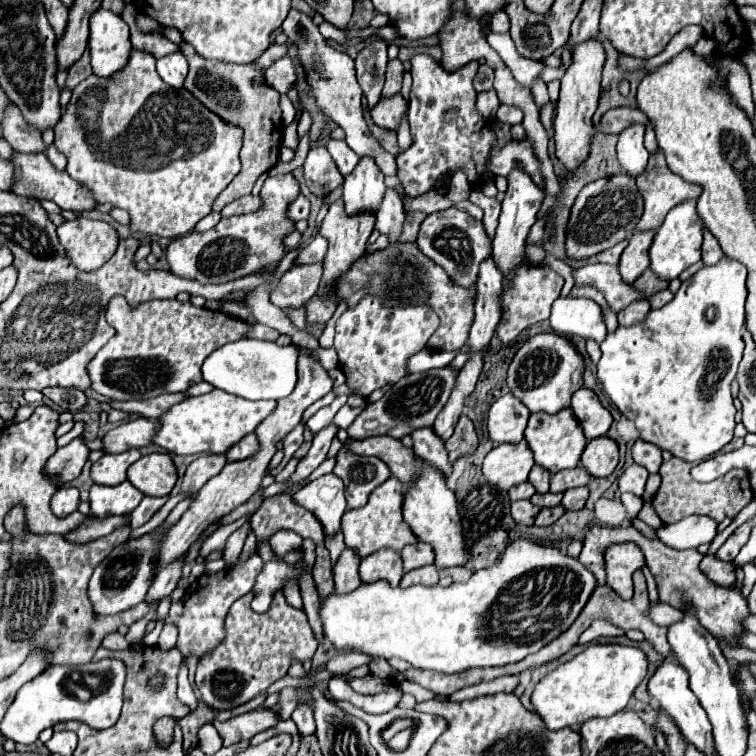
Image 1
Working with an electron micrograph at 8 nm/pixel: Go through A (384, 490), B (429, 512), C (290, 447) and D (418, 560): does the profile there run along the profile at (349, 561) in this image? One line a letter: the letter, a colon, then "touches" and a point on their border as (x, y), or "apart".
A: touches (354, 551)
B: apart
C: apart
D: apart

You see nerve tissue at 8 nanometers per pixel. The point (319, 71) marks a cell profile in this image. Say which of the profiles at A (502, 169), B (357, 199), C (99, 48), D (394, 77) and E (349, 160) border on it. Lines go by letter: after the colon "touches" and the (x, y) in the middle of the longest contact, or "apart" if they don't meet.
A: touches (396, 165)
B: touches (375, 163)
C: apart
D: apart
E: touches (351, 148)

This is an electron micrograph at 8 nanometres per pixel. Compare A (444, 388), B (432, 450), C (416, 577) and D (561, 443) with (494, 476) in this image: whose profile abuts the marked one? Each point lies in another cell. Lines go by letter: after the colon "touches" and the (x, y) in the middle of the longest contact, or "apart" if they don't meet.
A: apart
B: apart
C: apart
D: touches (530, 449)

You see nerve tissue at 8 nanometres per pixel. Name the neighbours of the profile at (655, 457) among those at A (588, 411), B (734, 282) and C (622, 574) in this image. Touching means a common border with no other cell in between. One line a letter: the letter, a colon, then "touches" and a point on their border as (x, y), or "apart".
A: apart
B: touches (652, 444)
C: apart

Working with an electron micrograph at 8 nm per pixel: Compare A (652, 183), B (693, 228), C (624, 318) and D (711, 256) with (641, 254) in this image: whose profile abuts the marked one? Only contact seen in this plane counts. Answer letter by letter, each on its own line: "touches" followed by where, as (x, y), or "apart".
A: touches (645, 230)
B: touches (649, 249)
C: apart
D: apart

